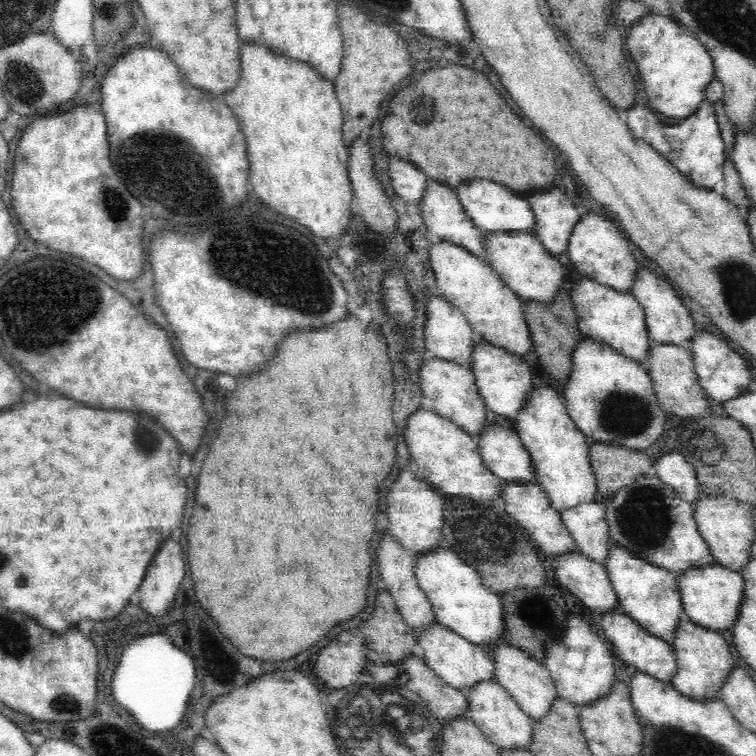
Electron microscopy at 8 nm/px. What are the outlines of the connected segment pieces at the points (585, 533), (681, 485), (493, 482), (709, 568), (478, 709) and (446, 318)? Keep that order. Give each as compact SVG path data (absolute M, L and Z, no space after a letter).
M594 501L559 510L560 521L576 547L592 560L603 564L610 540L605 508Z
M668 452L653 460L652 472L666 485L671 486L678 497L692 503L703 492L695 472L681 452Z
M418 409L406 420L403 439L413 460L417 475L441 495L467 496L474 502L498 506L501 479L484 466L478 455L478 444L471 434L435 411Z
M714 561L707 565L700 563L696 567L688 567L674 573L682 610L692 622L716 632L731 627L737 617L737 608L743 595L743 582L738 571L733 571Z
M494 678L482 679L468 688L462 688L466 693L466 715L484 733L484 736L499 749L502 747L528 748L533 736L530 717L518 706L518 703L508 694L508 691Z
M440 293L430 295L426 302L426 316L424 316L424 348L430 357L448 359L450 362L470 368L471 352L476 336L464 318L461 310L454 307Z

